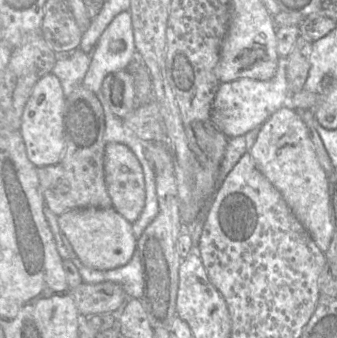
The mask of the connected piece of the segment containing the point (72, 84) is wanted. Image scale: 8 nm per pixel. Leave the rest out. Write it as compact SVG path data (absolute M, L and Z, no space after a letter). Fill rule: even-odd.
M78 47L66 59L56 59L51 72L59 78L65 98L82 85L92 53L93 51L84 54Z

